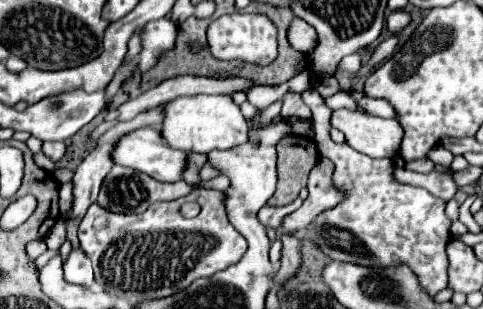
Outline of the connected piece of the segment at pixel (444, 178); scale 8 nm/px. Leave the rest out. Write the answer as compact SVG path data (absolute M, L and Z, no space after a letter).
M441 164L435 166L433 172L429 172L429 174L417 174L417 172L409 172L405 168L397 168L395 178L399 182L411 184L411 186L423 186L425 190L433 192L433 196L439 196L443 200L451 200L457 192L449 166L441 166Z

